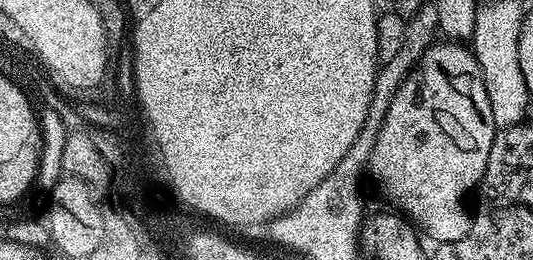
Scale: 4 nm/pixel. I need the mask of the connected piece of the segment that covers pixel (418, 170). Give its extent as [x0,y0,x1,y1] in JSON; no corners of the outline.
[368,41,496,244]

